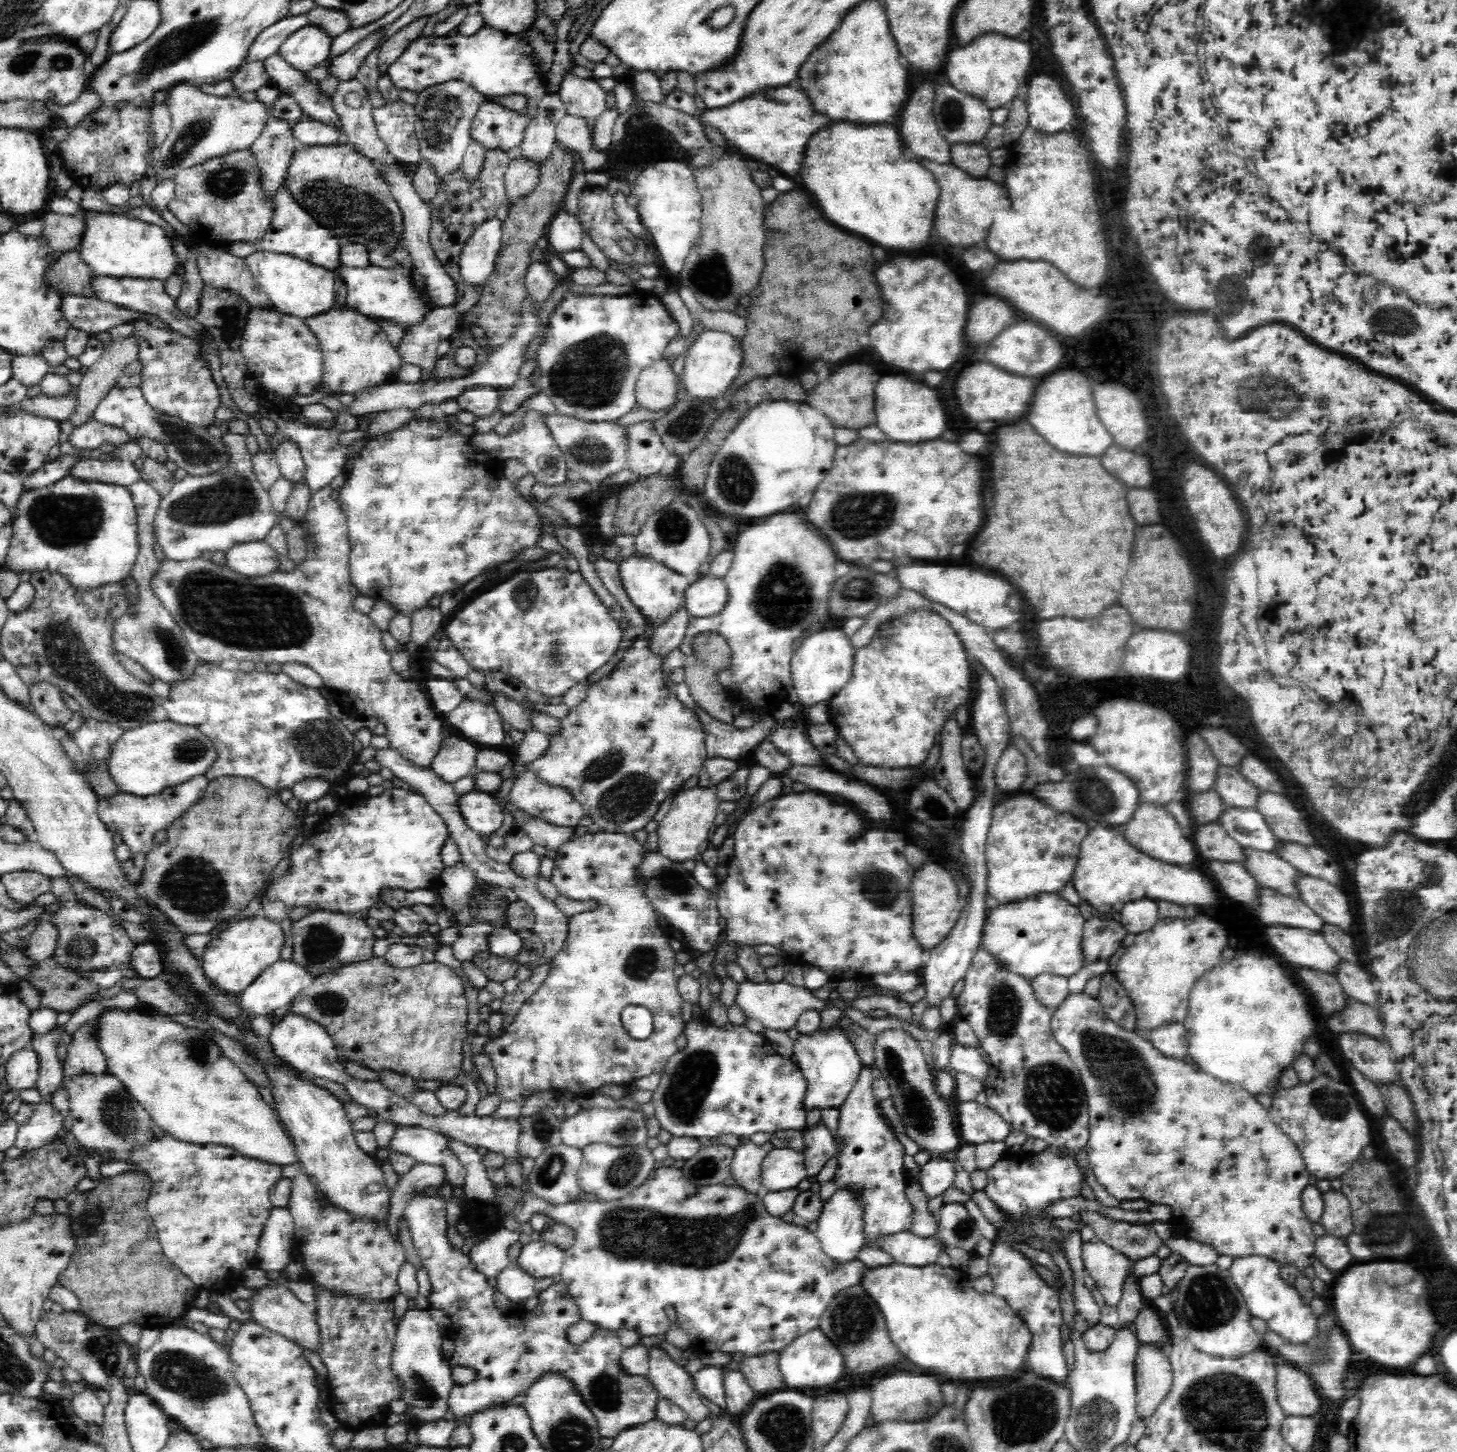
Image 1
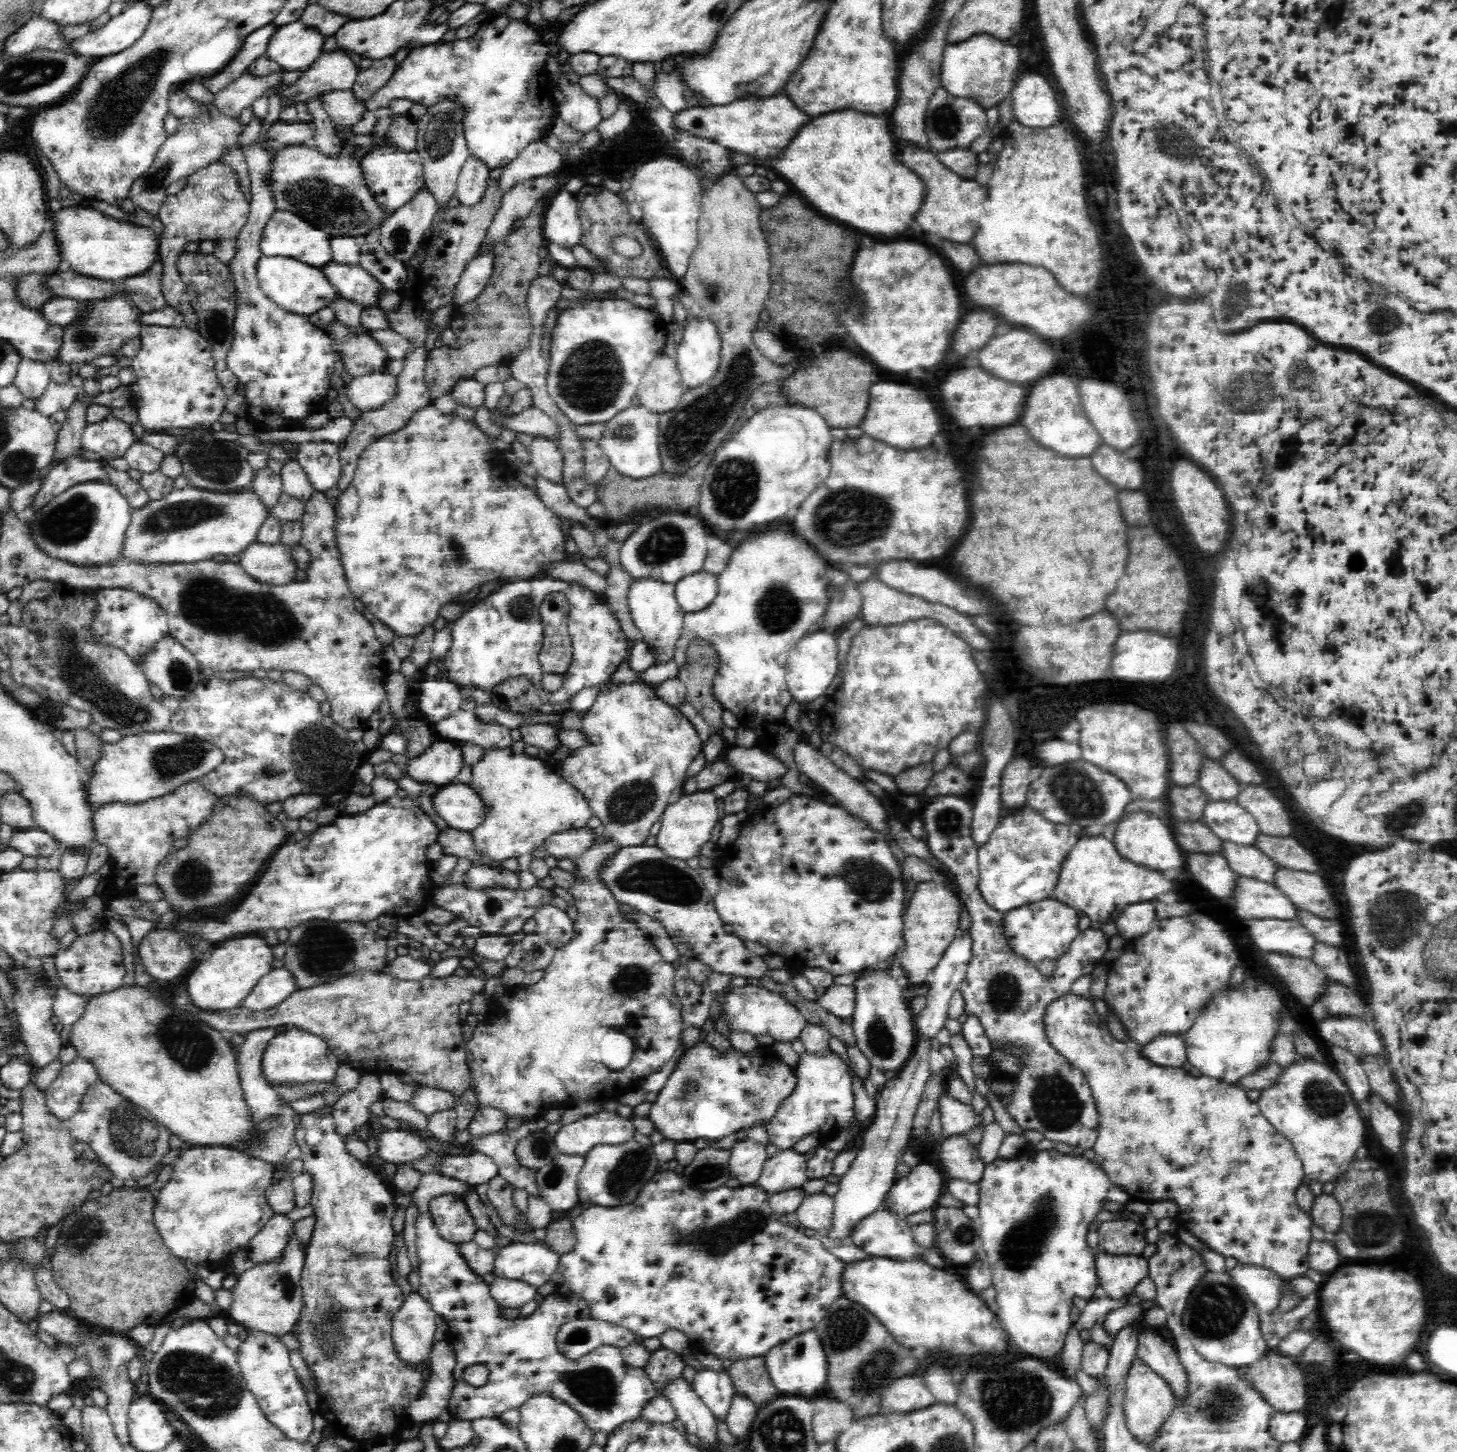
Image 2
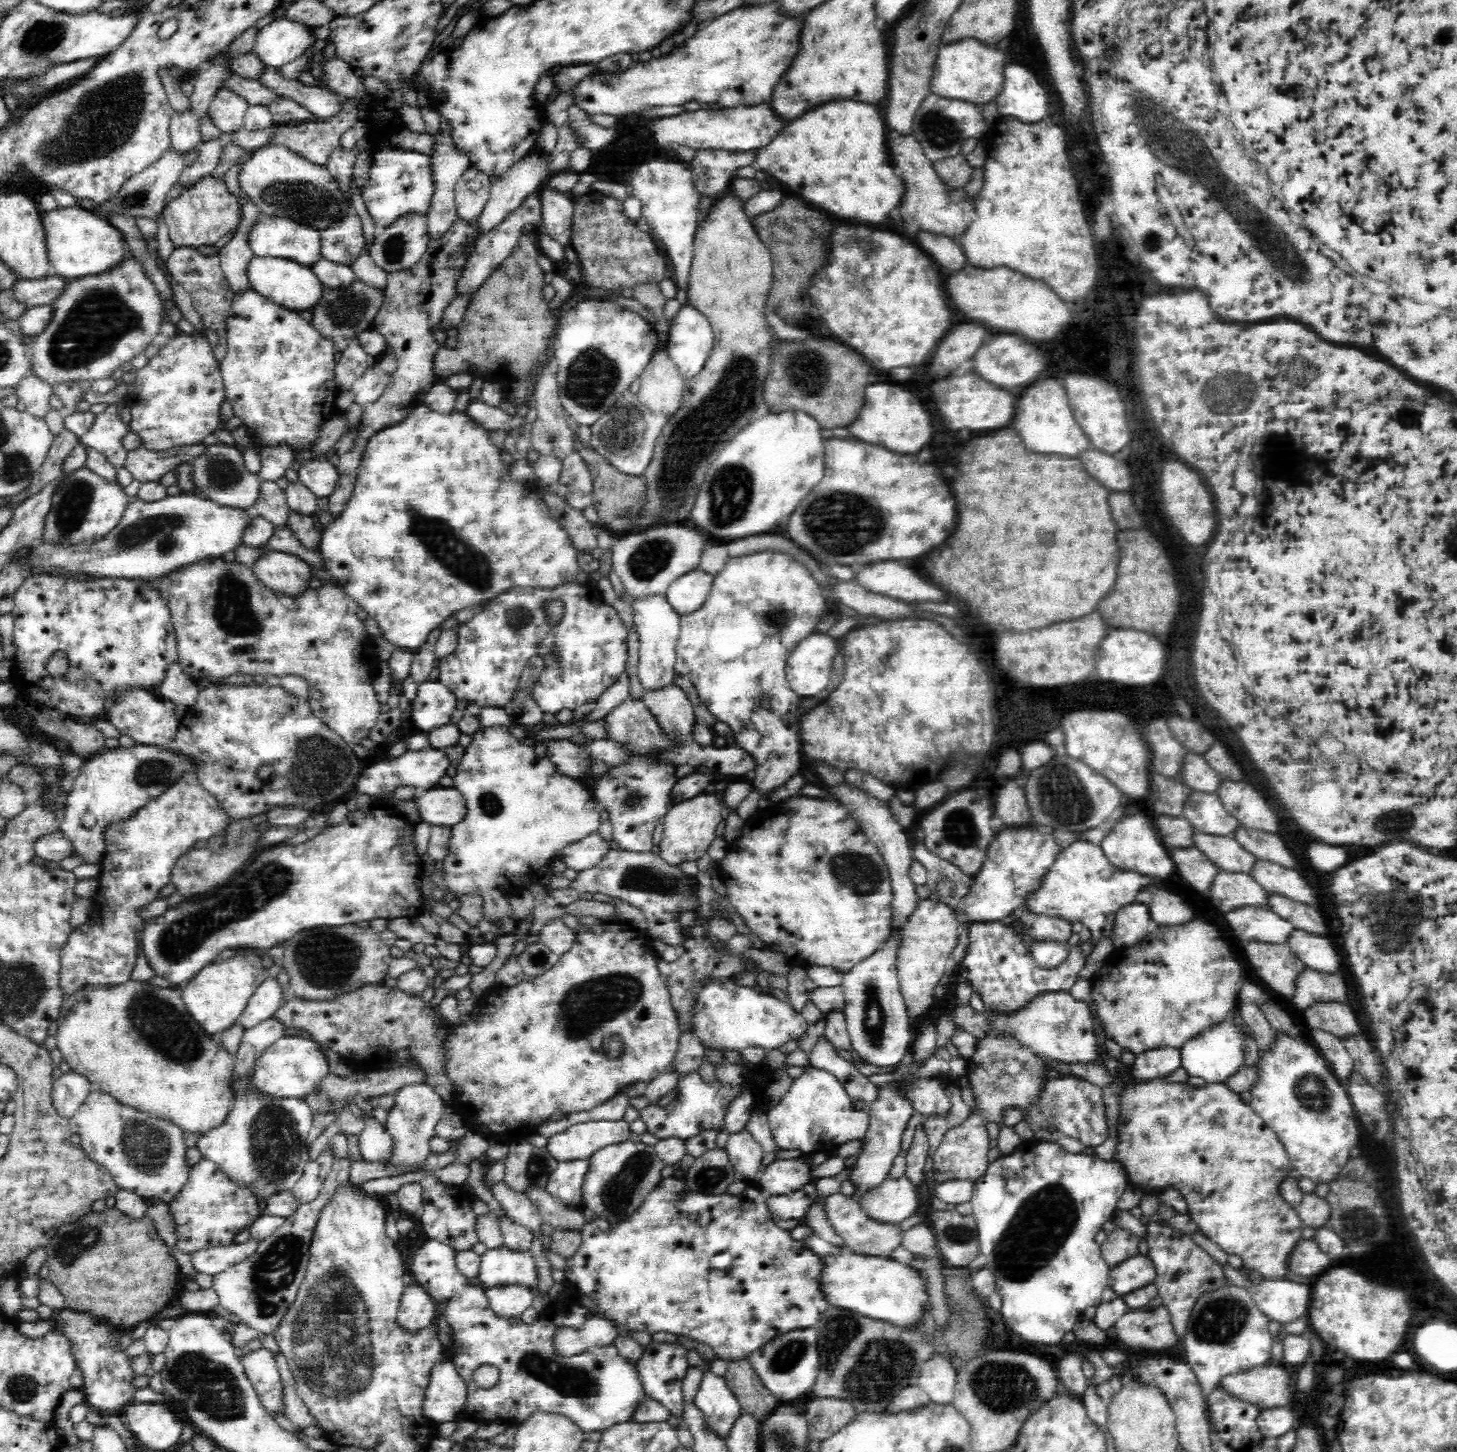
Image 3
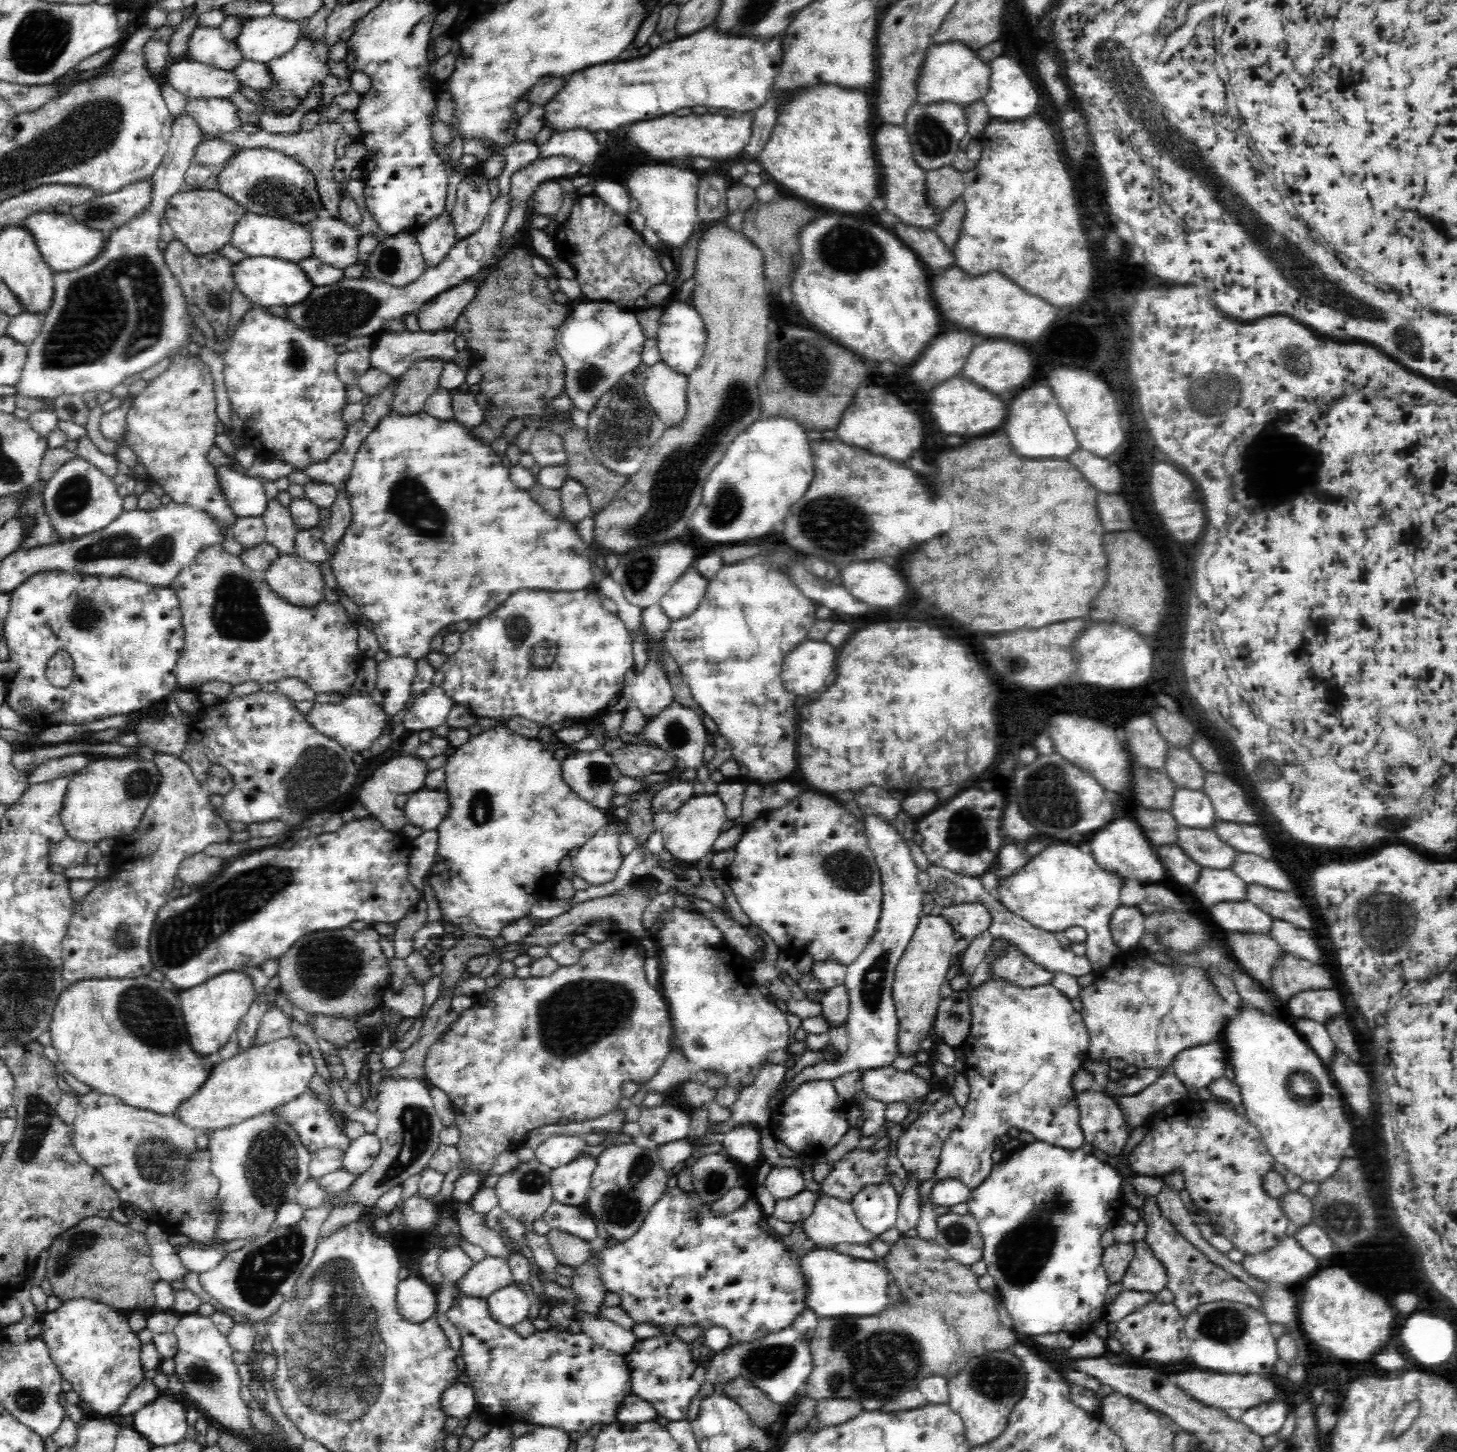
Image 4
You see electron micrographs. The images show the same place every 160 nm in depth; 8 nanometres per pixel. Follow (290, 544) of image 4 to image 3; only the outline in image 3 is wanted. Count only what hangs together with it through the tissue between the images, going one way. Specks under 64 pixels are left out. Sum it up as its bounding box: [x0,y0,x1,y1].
[256,481,290,530]

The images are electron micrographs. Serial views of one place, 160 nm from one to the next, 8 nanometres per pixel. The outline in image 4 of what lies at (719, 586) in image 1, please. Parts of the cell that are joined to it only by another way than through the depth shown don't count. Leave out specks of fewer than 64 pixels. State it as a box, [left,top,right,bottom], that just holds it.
[658,570,708,622]

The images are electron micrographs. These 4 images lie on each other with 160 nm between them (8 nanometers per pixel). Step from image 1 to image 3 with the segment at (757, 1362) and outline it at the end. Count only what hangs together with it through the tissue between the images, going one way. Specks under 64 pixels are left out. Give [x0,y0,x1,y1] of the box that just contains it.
[723,1360,780,1422]

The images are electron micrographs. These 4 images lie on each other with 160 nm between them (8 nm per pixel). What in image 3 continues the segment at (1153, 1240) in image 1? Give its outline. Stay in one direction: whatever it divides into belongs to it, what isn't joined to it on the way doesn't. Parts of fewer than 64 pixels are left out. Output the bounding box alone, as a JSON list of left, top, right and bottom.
[1100,1227,1138,1269]

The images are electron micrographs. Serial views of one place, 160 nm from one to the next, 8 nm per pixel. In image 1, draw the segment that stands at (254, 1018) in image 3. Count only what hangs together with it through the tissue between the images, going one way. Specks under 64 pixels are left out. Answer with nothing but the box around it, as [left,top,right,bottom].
[240,960,306,1016]

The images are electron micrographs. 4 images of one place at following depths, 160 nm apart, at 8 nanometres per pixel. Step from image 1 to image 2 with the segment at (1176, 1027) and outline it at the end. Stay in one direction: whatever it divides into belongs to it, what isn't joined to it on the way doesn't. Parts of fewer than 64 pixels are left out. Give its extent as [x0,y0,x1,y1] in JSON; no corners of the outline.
[1140,1035,1187,1067]

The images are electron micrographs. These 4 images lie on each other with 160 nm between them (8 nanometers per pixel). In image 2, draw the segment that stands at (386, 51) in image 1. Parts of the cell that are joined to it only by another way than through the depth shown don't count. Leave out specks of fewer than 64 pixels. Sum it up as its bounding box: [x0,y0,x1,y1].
[351,57,394,104]

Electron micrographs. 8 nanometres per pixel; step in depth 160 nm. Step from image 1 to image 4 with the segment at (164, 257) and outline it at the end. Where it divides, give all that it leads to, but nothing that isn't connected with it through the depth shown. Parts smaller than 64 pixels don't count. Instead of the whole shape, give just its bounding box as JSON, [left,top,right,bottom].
[20,211,105,274]

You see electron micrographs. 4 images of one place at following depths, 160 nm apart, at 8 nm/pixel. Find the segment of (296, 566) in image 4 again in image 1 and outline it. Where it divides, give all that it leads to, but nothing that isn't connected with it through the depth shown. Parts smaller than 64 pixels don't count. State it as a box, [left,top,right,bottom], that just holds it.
[225,540,280,577]

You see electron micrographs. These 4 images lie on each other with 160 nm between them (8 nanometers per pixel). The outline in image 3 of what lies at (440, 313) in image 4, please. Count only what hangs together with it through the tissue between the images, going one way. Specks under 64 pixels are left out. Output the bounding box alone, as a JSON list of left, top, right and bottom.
[454,192,540,299]

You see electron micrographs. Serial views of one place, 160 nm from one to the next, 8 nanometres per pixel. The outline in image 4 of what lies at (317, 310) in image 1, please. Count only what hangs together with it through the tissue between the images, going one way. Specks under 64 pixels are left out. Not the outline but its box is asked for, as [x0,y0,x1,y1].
[233,257,314,308]

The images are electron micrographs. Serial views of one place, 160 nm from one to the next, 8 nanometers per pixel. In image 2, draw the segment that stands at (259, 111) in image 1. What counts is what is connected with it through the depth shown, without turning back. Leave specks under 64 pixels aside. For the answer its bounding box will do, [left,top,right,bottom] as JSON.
[128,106,242,220]

